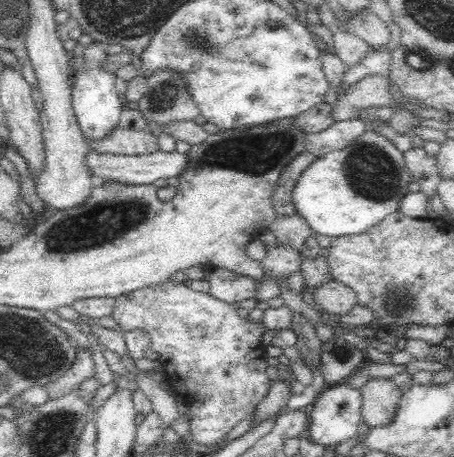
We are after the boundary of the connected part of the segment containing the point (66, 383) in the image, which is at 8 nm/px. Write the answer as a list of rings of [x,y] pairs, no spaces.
[[[78,347],[72,366],[58,379],[46,386],[48,398],[55,399],[74,388],[78,388],[79,384],[95,374],[94,361],[92,360],[92,352],[90,349]]]

